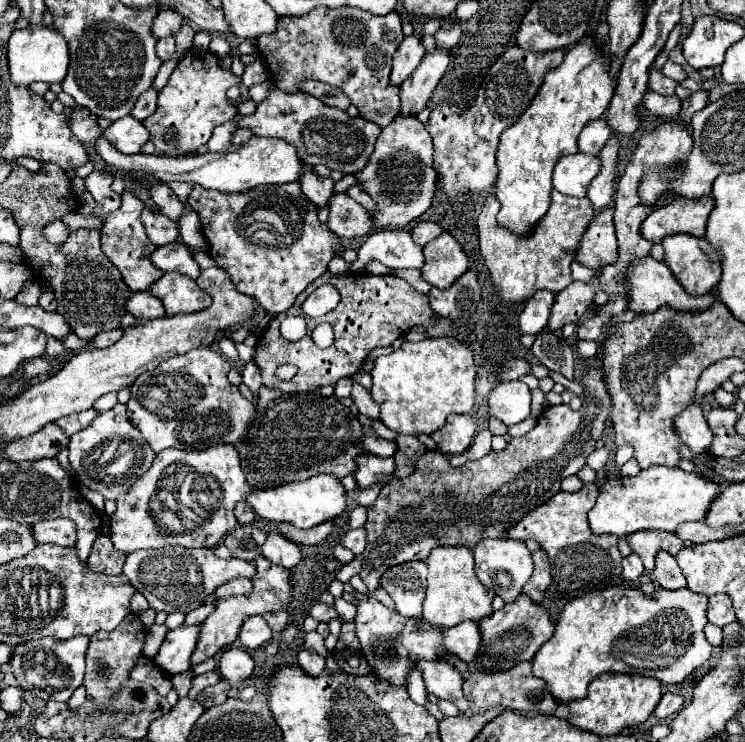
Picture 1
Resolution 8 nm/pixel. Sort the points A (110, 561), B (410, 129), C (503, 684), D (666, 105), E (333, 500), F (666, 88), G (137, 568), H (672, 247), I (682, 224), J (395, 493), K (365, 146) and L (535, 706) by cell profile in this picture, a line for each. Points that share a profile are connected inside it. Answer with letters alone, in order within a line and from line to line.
A
B
C L
D
E
F
G
H
I
J
K

